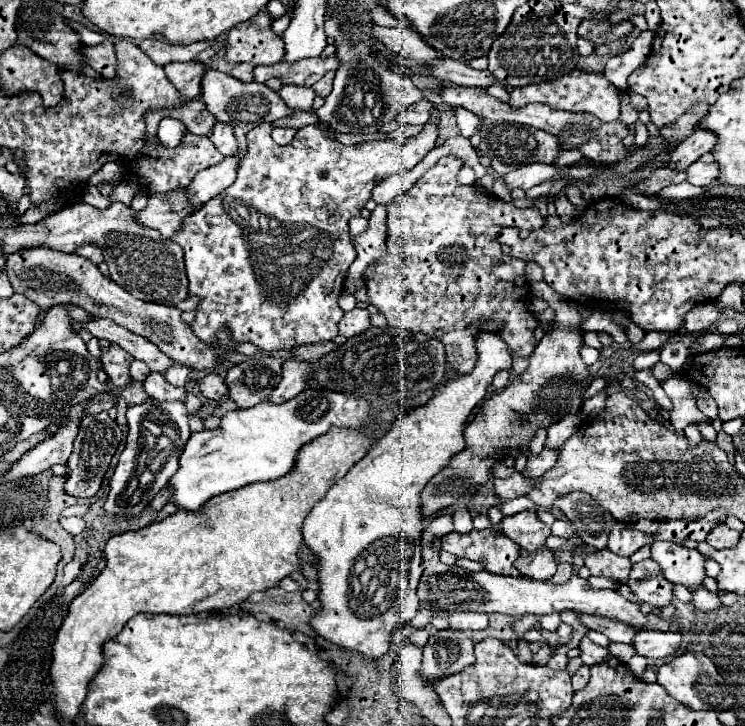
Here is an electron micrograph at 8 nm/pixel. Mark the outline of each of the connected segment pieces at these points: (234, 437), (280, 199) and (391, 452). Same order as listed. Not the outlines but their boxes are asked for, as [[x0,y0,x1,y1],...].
[[170,390,370,510],[172,122,438,352],[302,332,512,660]]

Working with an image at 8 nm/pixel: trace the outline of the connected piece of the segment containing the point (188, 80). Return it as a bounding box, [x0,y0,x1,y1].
[164,62,206,100]

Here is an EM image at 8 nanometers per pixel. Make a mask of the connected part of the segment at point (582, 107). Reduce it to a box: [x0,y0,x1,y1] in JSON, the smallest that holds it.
[508,70,620,122]

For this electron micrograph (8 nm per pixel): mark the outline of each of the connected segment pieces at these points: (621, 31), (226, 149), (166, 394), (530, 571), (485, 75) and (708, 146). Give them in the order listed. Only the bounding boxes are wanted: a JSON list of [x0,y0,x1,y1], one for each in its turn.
[[578,20,632,46],[208,122,238,156],[142,372,186,400],[514,548,556,580],[428,58,498,88],[670,128,716,170]]

